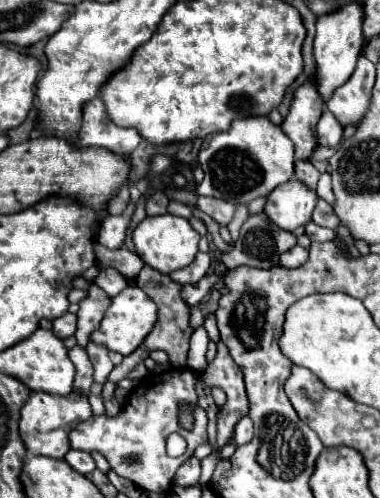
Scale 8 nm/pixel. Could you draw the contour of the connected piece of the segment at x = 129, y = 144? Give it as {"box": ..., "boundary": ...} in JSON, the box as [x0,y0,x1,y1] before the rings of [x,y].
{"box":[79,97,141,157],"boundary":[[[101,97],[89,101],[83,107],[83,125],[79,133],[79,143],[83,147],[103,147],[115,155],[129,157],[133,149],[141,143],[139,133],[133,127],[119,127],[111,121],[105,111],[105,103]]]}

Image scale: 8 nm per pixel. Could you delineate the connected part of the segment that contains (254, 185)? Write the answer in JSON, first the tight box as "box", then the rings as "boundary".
{"box":[197,117,295,205],"boundary":[[[267,117],[237,119],[229,131],[211,135],[199,153],[205,179],[197,187],[197,195],[209,195],[215,199],[231,201],[235,205],[247,205],[257,197],[267,197],[277,185],[287,183],[295,173],[295,145],[281,127],[273,125]]]}

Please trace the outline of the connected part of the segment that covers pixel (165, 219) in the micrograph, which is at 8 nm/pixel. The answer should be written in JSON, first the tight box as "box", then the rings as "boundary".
{"box":[133,213,199,273],"boundary":[[[165,213],[165,215],[145,217],[133,229],[133,243],[135,243],[135,253],[145,261],[145,265],[157,269],[159,273],[171,273],[175,269],[189,265],[195,259],[199,233],[193,231],[193,227],[189,225],[187,219]]]}

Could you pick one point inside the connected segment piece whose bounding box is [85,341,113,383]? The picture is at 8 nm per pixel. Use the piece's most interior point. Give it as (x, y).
(99, 355)

